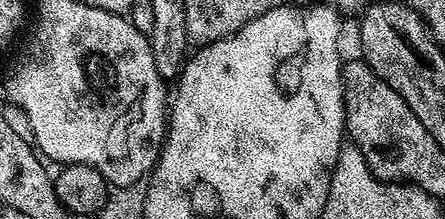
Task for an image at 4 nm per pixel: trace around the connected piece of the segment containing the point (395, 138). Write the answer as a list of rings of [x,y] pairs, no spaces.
[[[364,61],[346,62],[341,73],[341,86],[345,90],[345,129],[344,134],[352,146],[358,147],[378,179],[393,181],[393,161],[399,161],[397,155],[405,155],[405,131],[407,131],[407,113],[411,109],[391,85],[387,85]]]

